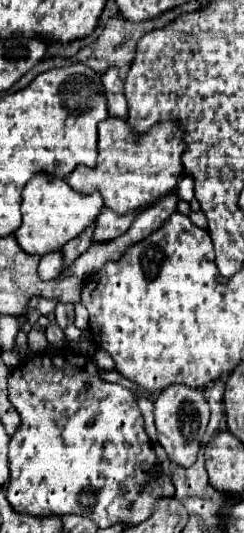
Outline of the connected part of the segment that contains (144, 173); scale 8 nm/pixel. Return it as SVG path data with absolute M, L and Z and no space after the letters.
M108 117L98 123L98 161L96 167L78 165L70 175L68 183L80 193L100 191L104 205L116 213L128 213L136 207L146 207L176 189L178 177L182 175L182 153L184 153L184 131L180 123L162 121L152 125L146 133L138 133L126 119Z

